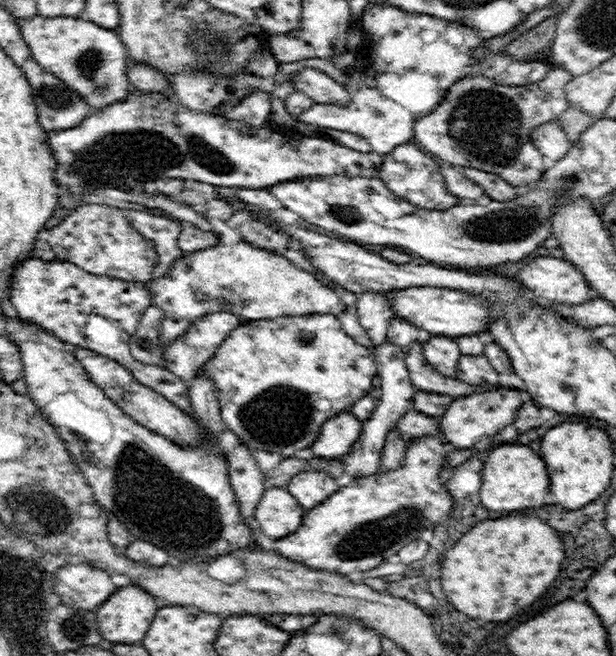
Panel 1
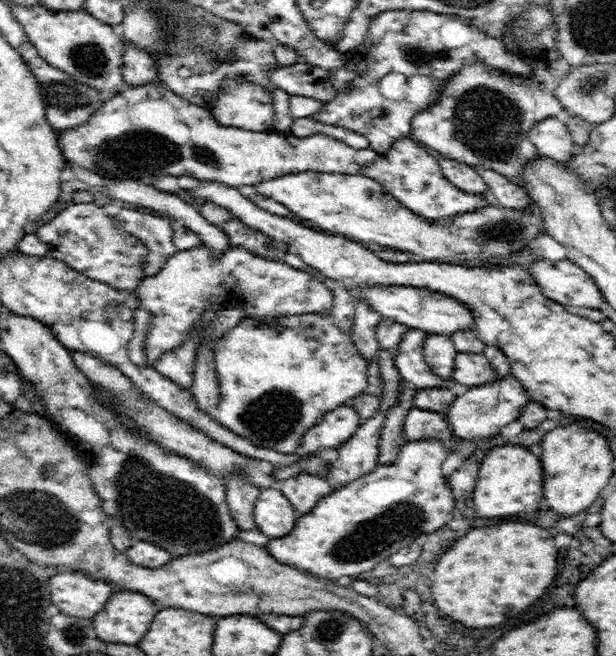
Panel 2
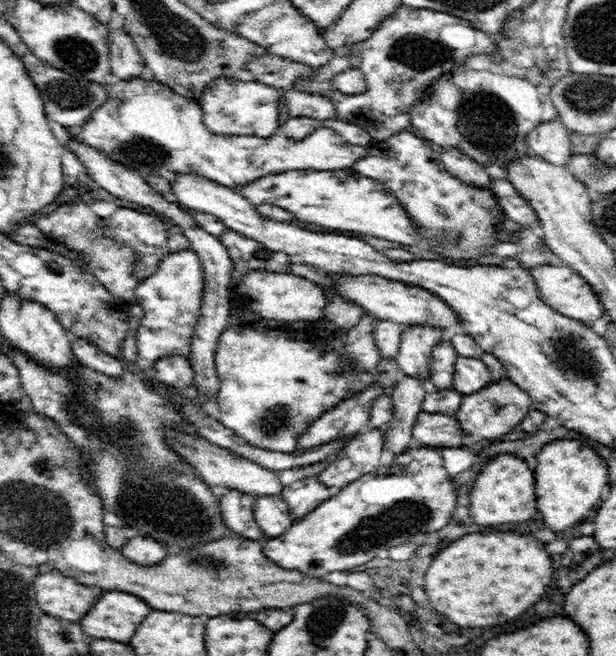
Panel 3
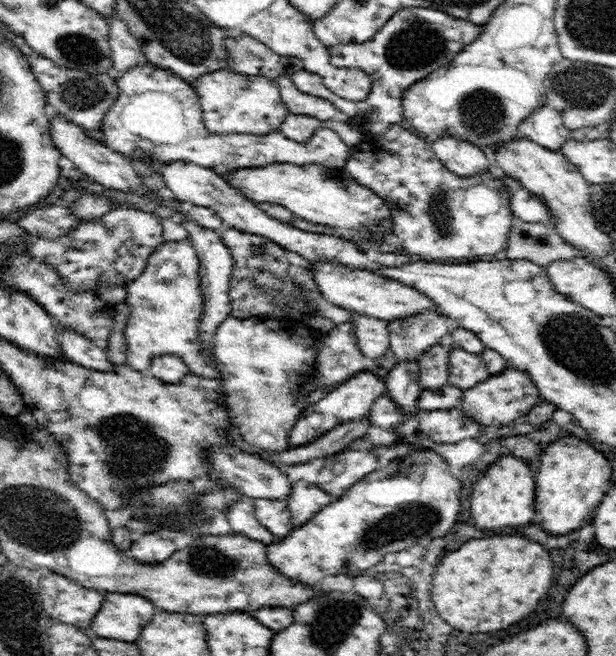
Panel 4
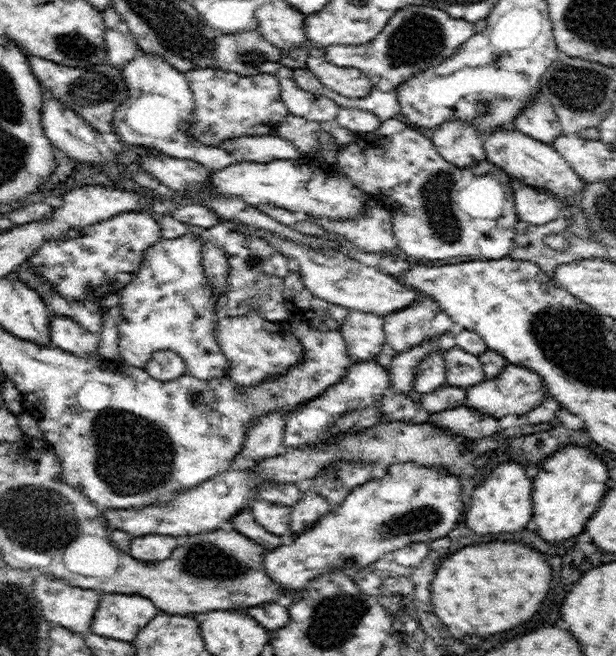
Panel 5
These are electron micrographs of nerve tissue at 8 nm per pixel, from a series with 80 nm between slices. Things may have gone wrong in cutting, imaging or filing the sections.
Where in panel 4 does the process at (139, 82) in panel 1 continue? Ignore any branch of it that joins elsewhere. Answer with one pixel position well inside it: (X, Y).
(126, 52)

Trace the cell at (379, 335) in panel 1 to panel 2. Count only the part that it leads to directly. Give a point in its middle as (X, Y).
(364, 337)

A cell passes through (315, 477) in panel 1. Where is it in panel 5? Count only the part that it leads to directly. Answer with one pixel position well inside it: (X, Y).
(311, 507)

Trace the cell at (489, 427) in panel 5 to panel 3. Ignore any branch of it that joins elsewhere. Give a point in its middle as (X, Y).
(436, 430)

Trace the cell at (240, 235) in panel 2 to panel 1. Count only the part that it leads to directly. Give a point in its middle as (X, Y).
(261, 235)

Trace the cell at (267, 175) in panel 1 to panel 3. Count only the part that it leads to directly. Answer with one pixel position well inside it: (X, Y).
(147, 126)

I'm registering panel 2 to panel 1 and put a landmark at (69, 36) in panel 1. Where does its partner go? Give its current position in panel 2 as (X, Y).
(75, 33)

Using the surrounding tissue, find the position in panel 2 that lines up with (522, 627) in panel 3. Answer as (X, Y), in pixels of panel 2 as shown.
(526, 626)

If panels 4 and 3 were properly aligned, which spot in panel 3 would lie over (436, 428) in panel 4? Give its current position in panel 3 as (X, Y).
(438, 432)

